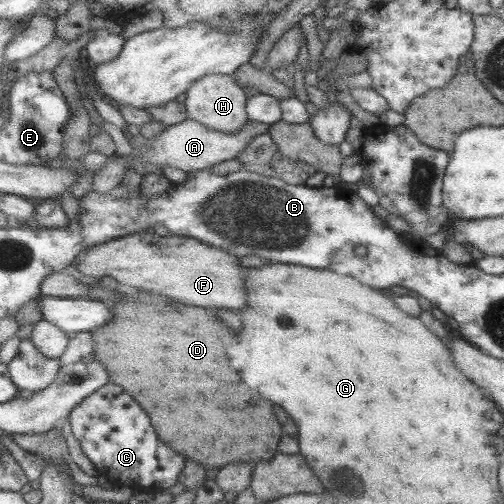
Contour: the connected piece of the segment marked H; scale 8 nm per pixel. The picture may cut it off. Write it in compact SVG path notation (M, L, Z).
M211 74L211 76L203 76L203 78L195 80L185 90L186 98L183 105L188 118L200 122L203 126L208 126L209 129L234 133L248 121L245 112L247 97L245 97L243 89L244 87L233 81L231 75Z

